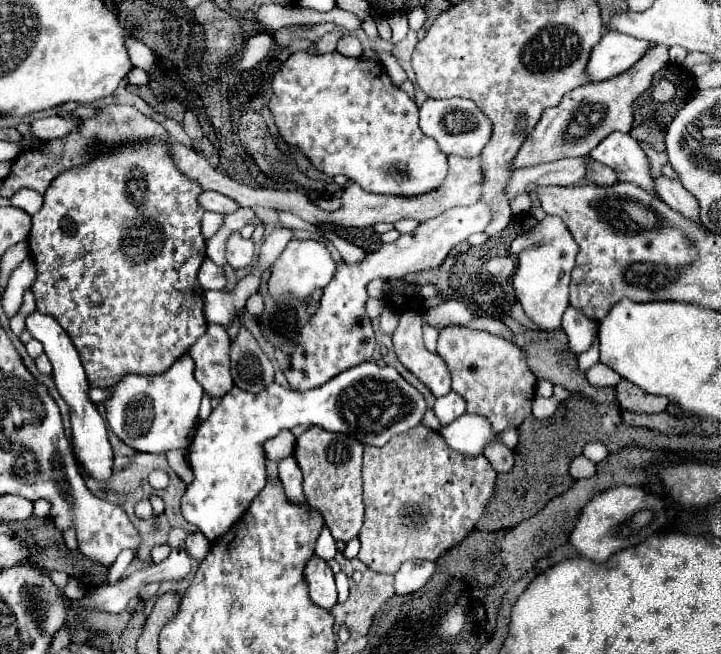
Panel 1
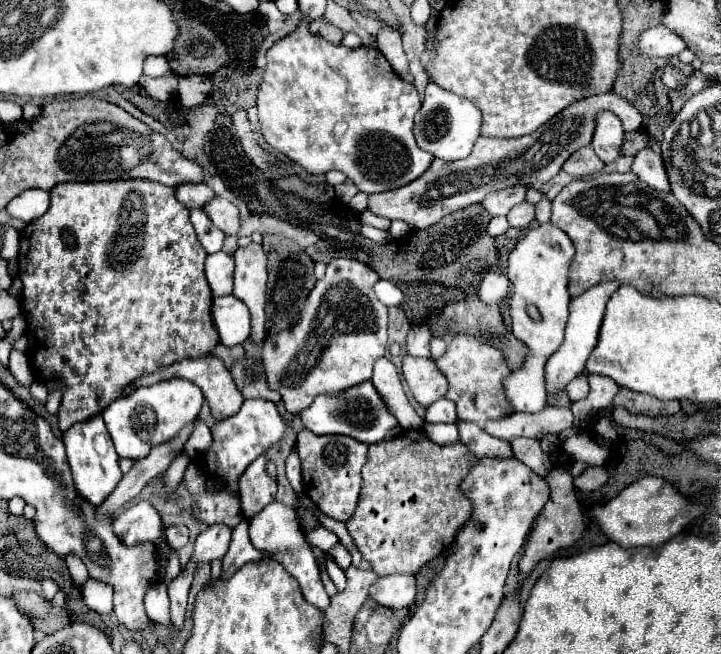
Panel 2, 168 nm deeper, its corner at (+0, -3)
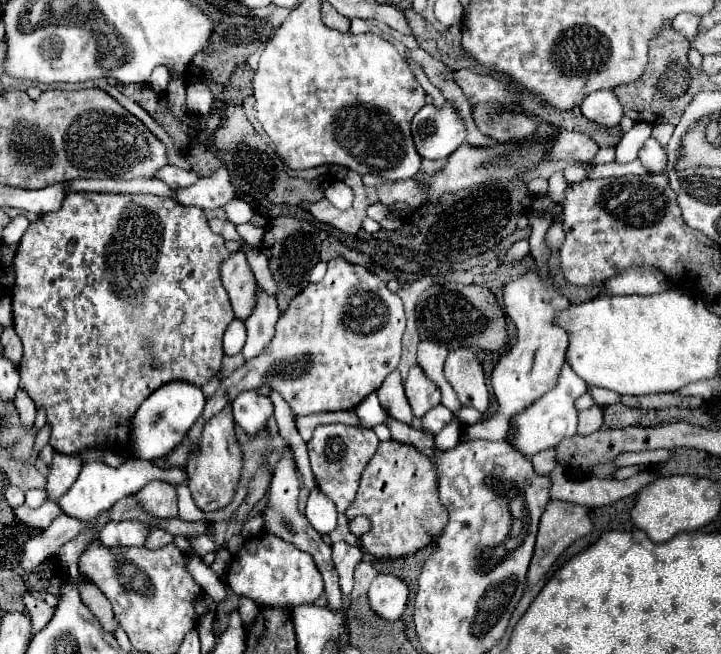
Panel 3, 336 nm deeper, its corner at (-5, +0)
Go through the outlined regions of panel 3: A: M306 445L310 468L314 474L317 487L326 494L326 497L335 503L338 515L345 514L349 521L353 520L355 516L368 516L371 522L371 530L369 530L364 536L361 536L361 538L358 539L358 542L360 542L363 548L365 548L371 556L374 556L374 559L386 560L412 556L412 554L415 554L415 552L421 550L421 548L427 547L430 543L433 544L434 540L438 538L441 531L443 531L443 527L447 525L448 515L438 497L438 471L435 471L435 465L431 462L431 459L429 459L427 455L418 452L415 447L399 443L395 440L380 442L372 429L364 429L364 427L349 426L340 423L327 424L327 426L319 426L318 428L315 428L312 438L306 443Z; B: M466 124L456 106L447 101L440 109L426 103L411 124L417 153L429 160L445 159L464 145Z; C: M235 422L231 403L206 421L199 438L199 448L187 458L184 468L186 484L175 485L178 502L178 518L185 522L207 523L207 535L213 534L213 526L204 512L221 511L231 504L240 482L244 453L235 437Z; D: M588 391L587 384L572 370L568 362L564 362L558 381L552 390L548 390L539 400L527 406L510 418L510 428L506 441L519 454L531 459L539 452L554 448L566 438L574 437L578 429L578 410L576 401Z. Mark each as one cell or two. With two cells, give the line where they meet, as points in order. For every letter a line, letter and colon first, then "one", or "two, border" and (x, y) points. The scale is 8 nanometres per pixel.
A: two, border (380, 442), (362, 469), (354, 498), (344, 513)
B: one
C: two, border (185, 485), (188, 487), (194, 503), (204, 511)
D: one

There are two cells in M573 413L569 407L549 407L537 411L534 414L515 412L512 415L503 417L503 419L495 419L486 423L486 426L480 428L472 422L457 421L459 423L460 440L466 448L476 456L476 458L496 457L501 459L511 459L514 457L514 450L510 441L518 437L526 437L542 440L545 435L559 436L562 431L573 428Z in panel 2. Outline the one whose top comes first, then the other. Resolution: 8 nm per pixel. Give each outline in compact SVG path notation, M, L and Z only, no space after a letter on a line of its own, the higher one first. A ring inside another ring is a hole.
M549 407L534 414L515 412L512 415L486 423L484 431L493 437L512 441L518 437L542 440L545 435L559 436L573 428L573 413L569 407Z
M457 421L459 423L460 440L476 458L496 457L511 459L514 450L509 441L493 437L479 425L472 422Z

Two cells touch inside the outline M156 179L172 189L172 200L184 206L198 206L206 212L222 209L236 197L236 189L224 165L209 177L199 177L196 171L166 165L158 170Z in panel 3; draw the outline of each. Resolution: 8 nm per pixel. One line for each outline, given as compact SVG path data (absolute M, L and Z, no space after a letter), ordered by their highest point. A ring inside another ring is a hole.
M224 165L209 177L199 177L191 186L172 189L172 200L184 206L198 206L206 212L222 209L236 197L236 189Z
M166 165L158 170L155 176L156 179L162 180L169 189L178 189L185 186L191 186L191 184L199 180L199 176L196 171L185 170L176 166Z

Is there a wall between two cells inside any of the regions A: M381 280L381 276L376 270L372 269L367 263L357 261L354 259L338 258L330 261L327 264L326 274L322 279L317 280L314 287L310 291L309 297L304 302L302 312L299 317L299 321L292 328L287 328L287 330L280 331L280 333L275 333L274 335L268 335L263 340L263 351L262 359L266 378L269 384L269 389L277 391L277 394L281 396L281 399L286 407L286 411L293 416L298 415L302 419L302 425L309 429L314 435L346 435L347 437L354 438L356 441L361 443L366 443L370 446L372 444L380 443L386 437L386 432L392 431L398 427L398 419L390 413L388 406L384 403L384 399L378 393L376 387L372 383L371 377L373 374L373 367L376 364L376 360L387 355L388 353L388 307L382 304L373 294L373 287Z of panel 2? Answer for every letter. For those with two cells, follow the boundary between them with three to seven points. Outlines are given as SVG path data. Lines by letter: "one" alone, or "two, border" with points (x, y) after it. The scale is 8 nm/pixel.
A: two, border (370, 380), (353, 384), (335, 394), (318, 395), (297, 414)

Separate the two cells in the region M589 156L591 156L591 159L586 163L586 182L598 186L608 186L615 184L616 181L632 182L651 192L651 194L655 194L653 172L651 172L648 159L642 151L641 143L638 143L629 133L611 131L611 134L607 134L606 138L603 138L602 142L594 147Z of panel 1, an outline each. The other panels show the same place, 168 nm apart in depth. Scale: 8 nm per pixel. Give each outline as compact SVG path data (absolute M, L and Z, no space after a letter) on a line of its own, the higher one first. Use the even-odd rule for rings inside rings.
M611 131L589 154L591 159L616 171L618 181L632 182L655 194L653 172L642 151L641 143L629 133Z
M589 159L586 163L585 179L586 182L594 183L598 186L608 186L618 181L616 171L593 159Z

